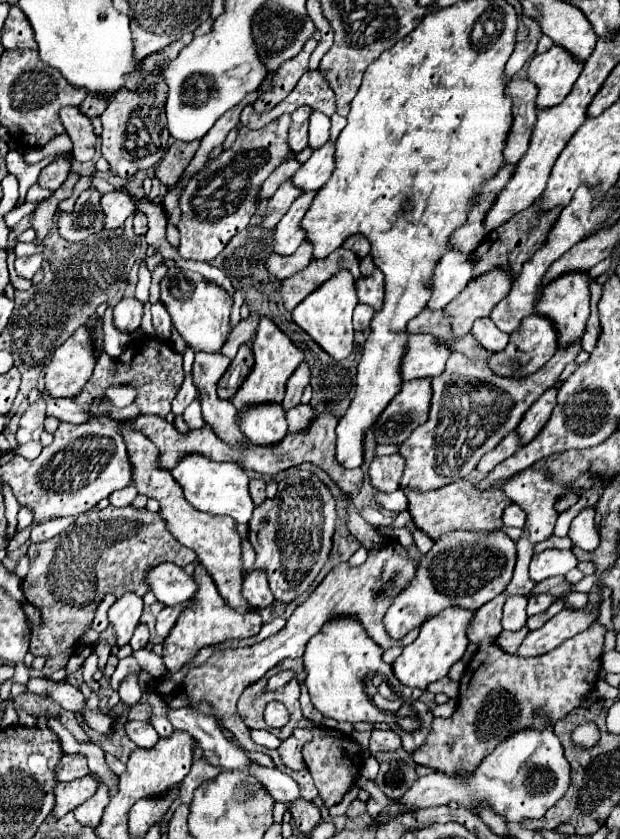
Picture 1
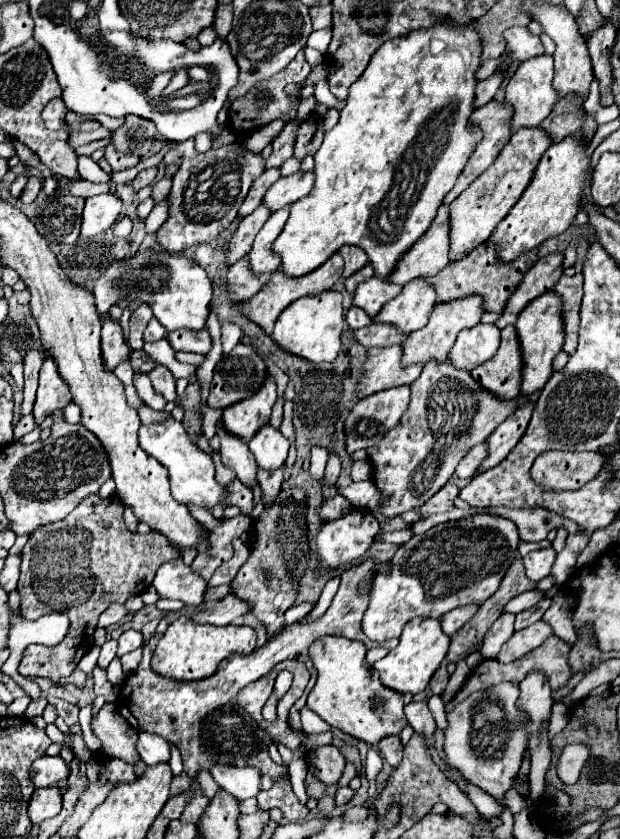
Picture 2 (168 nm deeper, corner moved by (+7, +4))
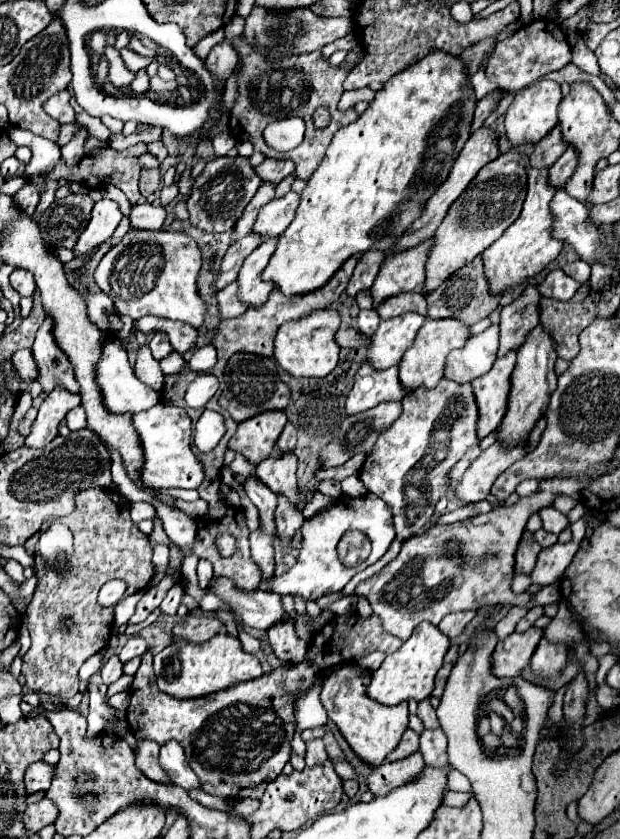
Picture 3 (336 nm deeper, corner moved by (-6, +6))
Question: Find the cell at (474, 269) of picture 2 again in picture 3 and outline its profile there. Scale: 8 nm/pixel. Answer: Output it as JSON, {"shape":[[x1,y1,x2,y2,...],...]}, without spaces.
{"shape":[[477,256,471,264,459,268,453,276,449,276,433,294,427,296,429,304,429,316,431,318,457,318,465,322,465,326,471,326,483,318,487,318,499,304,501,296,493,296,489,292,489,284,485,282,483,274,483,262,481,256]]}

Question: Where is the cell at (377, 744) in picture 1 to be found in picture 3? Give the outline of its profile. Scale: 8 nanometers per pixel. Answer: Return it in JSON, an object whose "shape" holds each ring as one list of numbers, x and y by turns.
{"shape":[[405,730,399,746,397,746,385,760,387,760,387,762,397,762,397,760,401,760,401,758,411,756,411,754,417,752,417,750,419,750,419,734,413,732,413,730]]}

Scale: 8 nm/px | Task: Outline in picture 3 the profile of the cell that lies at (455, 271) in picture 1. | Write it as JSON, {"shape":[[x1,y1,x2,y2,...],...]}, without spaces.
{"shape":[[415,312,383,320,377,332,369,336,365,362,369,362,375,370,385,370,389,366,399,364,403,352,413,344,415,334,423,322,425,318]]}

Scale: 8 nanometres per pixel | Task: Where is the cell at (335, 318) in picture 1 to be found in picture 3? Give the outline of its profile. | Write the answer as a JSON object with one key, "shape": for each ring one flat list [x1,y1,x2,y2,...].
{"shape":[[317,310,297,322,287,322,275,336,275,362,293,378,325,378,333,372,339,360,339,346,333,340,339,328,339,314,333,310]]}

